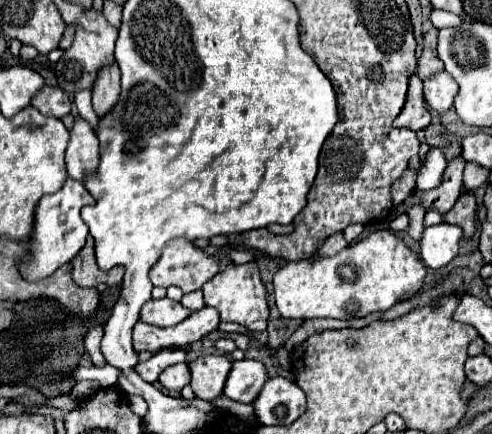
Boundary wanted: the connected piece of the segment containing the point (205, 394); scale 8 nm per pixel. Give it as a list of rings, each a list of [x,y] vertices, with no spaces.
[[[206,355],[192,361],[190,387],[194,389],[196,397],[204,401],[218,399],[224,393],[224,385],[226,385],[230,369],[232,369],[232,363],[224,355]]]

